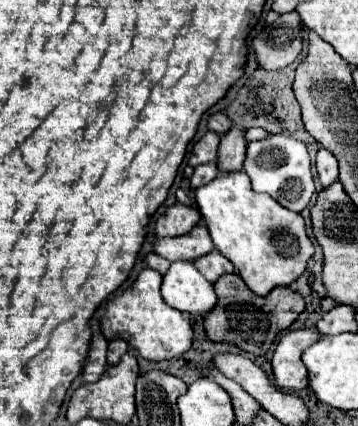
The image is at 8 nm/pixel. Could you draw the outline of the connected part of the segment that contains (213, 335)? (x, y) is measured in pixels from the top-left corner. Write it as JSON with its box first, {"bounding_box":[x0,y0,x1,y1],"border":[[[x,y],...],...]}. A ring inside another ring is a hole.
{"bounding_box":[204,274,304,356],"border":[[[238,274],[220,276],[214,288],[218,294],[218,302],[214,310],[208,312],[204,318],[206,336],[212,342],[236,344],[240,350],[246,350],[254,356],[264,356],[272,346],[274,338],[282,330],[290,328],[298,314],[304,310],[304,298],[298,292],[292,292],[290,288],[276,288],[266,298],[260,298],[244,284]]]}

